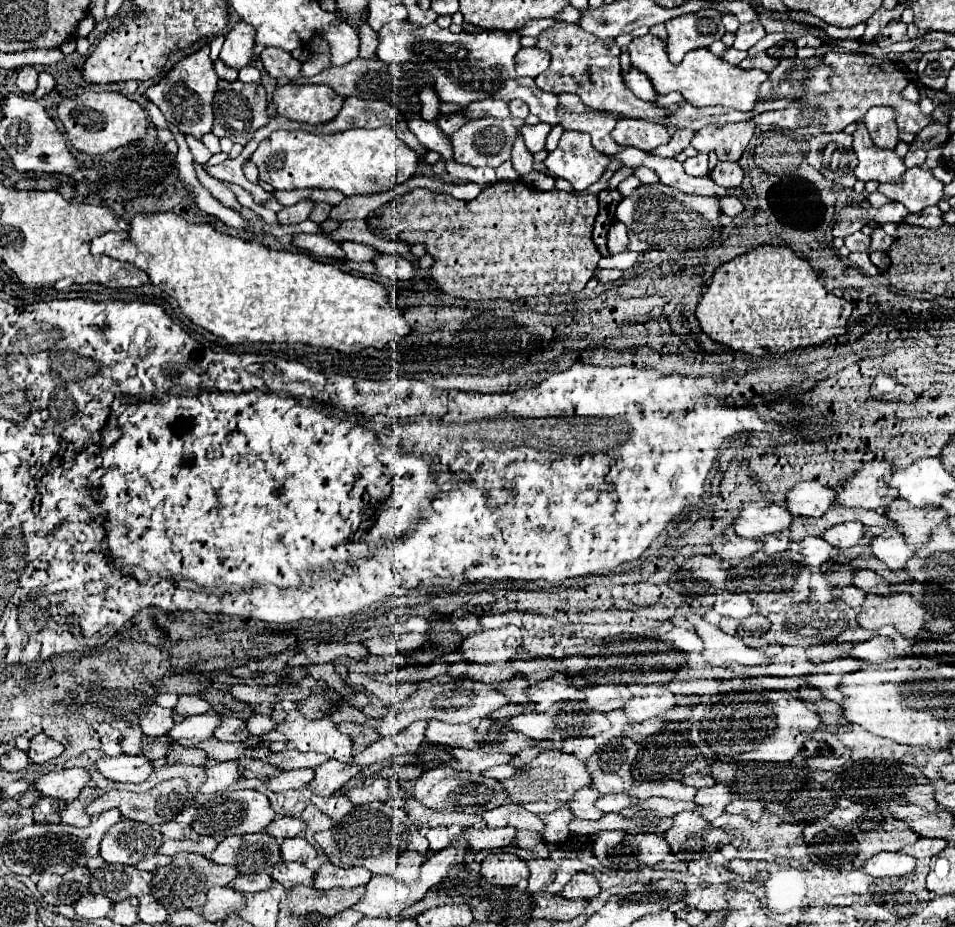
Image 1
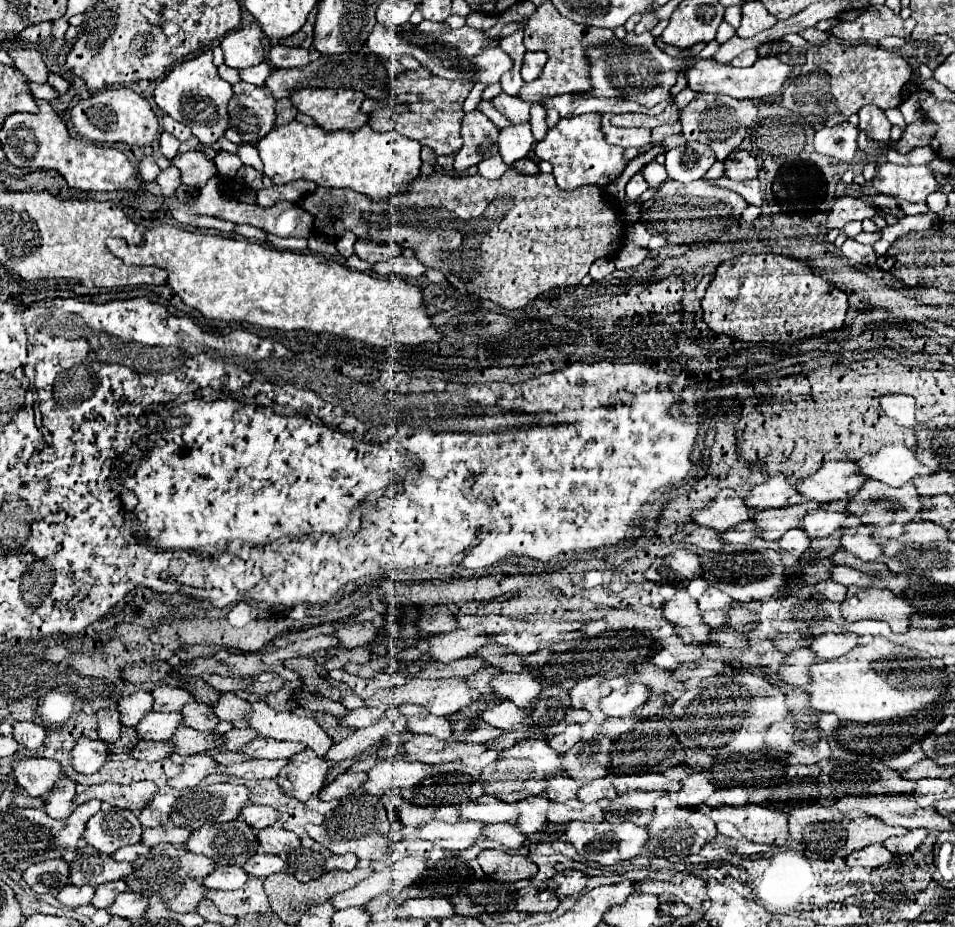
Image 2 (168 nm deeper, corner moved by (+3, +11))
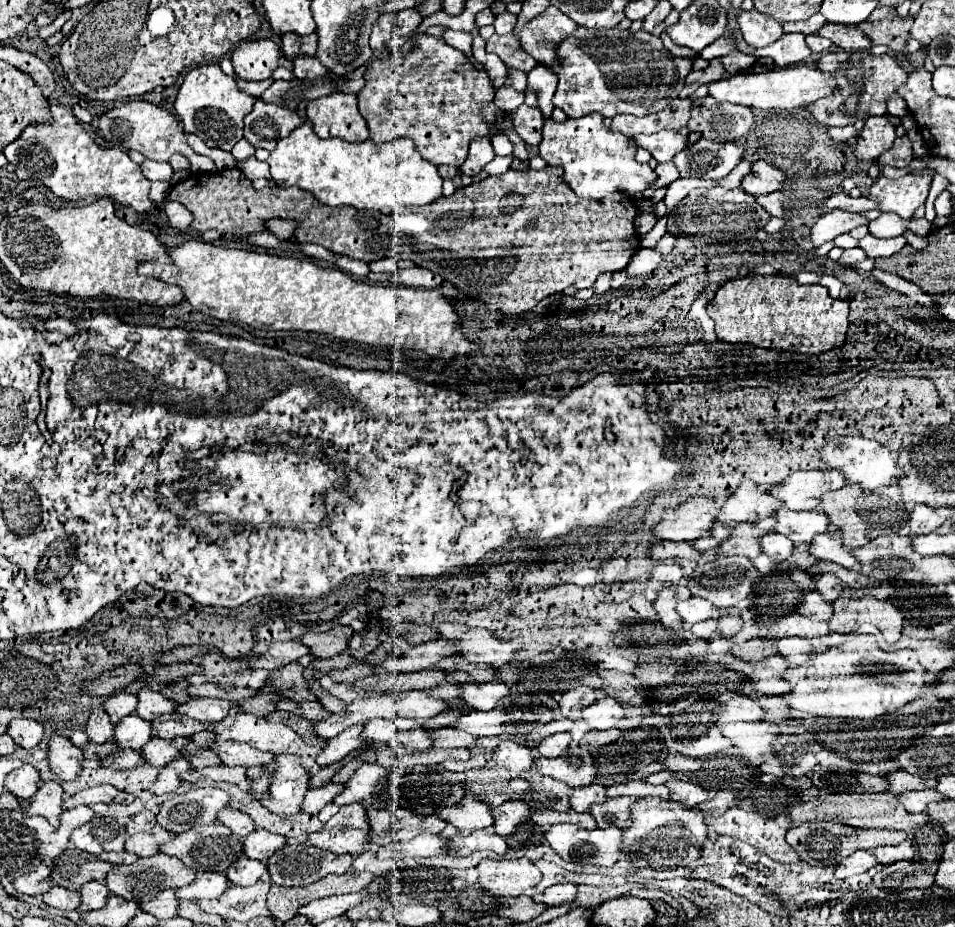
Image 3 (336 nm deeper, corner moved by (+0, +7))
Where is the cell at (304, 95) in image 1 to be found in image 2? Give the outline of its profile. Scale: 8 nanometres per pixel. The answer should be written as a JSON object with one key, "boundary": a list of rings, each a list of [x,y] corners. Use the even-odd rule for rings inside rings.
{"boundary":[[[305,88],[291,96],[295,108],[311,116],[325,132],[361,128],[367,122],[367,114],[361,112],[363,100],[363,92],[345,88]]]}

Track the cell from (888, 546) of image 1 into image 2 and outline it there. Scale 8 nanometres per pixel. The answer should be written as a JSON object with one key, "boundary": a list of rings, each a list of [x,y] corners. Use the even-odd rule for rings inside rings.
{"boundary":[[[855,526],[855,528],[847,528],[839,540],[839,546],[851,554],[855,554],[857,558],[869,562],[869,560],[877,560],[881,554],[879,544],[873,540],[871,536],[873,528],[871,526]]]}

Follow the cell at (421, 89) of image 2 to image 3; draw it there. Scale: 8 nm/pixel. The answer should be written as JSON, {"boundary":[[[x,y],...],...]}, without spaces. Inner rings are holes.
{"boundary":[[[418,36],[418,44],[406,58],[398,52],[382,54],[372,62],[364,78],[366,86],[358,92],[358,108],[376,144],[400,136],[412,138],[416,150],[428,162],[458,168],[468,156],[472,138],[490,137],[481,113],[482,103],[494,99],[488,74],[477,70],[470,60],[464,62],[464,54],[440,38]],[[422,128],[428,134],[422,134]]]}

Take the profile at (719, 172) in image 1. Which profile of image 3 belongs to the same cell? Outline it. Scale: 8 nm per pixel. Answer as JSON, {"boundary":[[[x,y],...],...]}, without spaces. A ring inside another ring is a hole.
{"boundary":[[[758,160],[752,164],[750,172],[742,180],[742,190],[748,194],[768,194],[782,188],[782,182],[786,180],[784,172],[766,164],[764,160]]]}

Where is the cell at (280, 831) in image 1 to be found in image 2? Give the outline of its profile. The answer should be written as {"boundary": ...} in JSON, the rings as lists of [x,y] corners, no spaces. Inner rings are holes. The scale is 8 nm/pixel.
{"boundary":[[[255,804],[243,806],[239,818],[243,818],[255,830],[273,826],[277,822],[277,814],[275,814],[273,808],[269,808],[269,806],[255,806]]]}

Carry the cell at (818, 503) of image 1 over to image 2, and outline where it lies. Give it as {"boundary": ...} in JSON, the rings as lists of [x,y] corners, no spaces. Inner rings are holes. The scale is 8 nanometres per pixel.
{"boundary":[[[783,474],[765,480],[763,484],[753,486],[743,494],[743,502],[749,508],[765,510],[765,508],[783,508],[801,502],[801,494],[797,494],[795,486],[787,482]]]}

